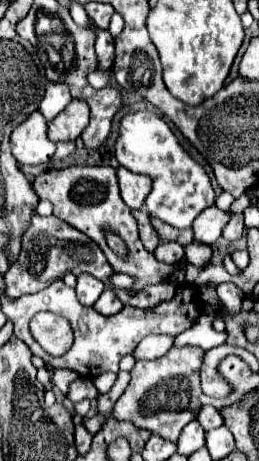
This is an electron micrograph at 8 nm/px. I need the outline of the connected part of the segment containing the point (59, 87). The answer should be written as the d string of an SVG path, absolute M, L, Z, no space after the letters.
M47 82L47 92L45 98L39 104L41 114L51 120L55 118L67 104L71 102L71 92L67 90L65 82Z

